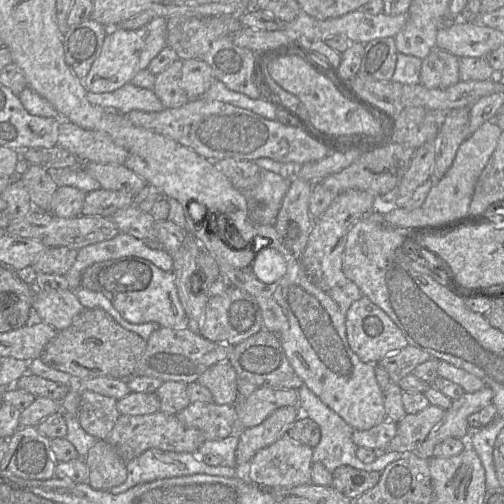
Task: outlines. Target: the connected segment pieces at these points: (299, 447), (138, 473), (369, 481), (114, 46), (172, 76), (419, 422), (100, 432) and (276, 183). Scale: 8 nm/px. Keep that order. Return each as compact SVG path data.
M284 436L259 450L243 470L243 476L265 489L289 488L311 483L313 448Z
M148 449L127 463L127 477L123 484L113 487L113 494L122 493L138 484L194 474L208 474L222 477L238 476L235 468L209 466L194 453Z
M340 466L332 474L332 486L348 499L355 501L377 485L381 472L363 471L351 466Z
M156 16L147 25L137 30L111 28L105 37L101 53L94 61L87 77L83 79L85 88L93 93L113 92L127 83L167 46L167 18Z
M177 59L155 76L154 92L165 108L178 108L190 101L181 86L183 60Z
M431 404L419 413L406 414L396 423L396 435L383 452L415 452L444 415L444 409Z
M81 390L77 419L81 427L98 440L106 440L120 417L118 400Z
M261 169L258 185L242 191L247 201L251 221L258 225L274 225L291 181L291 178L284 178L279 174Z

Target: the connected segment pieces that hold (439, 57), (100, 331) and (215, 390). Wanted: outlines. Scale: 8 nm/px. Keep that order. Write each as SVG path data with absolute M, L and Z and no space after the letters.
M435 47L421 62L419 83L428 89L445 89L459 82L459 58Z
M85 309L69 327L58 331L44 348L40 359L53 369L70 374L75 380L96 377L130 379L146 345L146 340L123 328L104 310Z
M224 361L206 369L197 382L210 390L214 403L235 405L238 401L237 380L234 367L228 361Z

